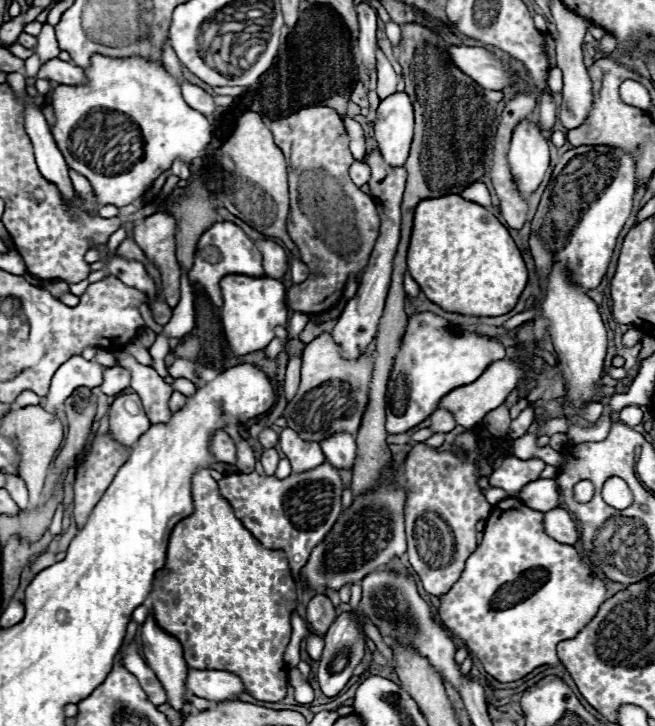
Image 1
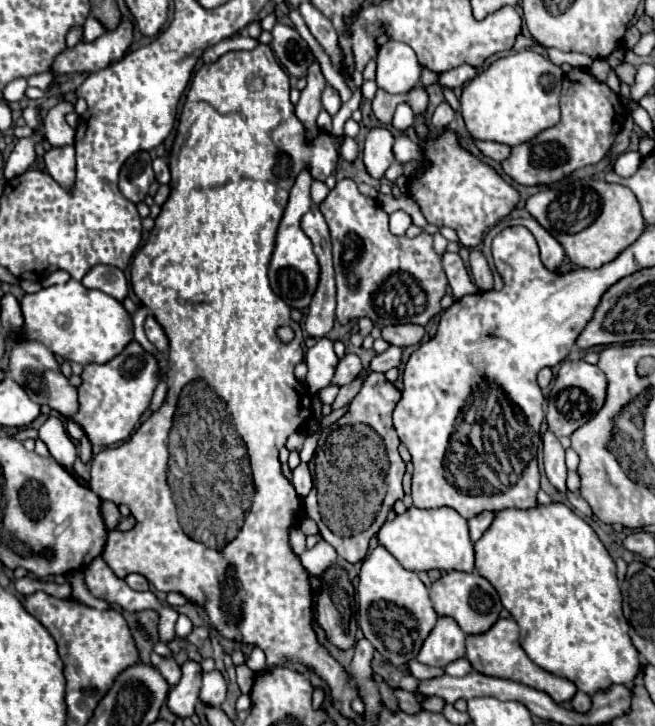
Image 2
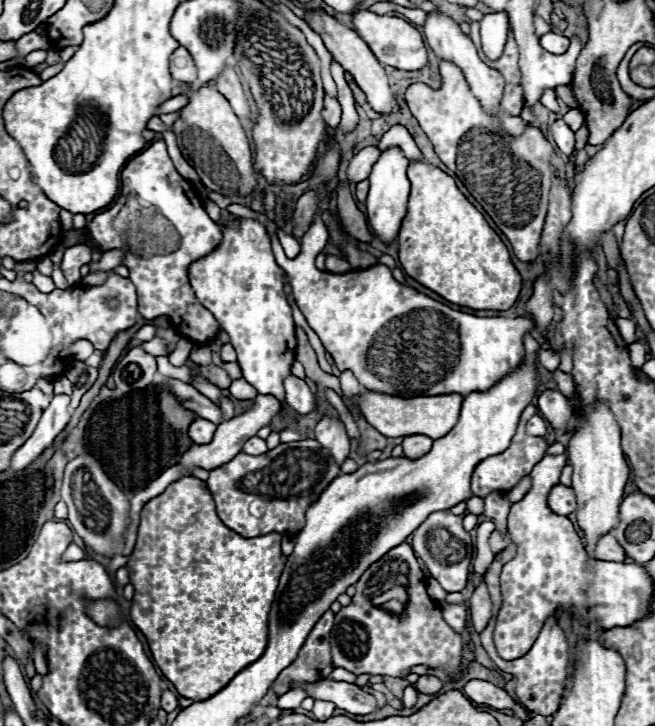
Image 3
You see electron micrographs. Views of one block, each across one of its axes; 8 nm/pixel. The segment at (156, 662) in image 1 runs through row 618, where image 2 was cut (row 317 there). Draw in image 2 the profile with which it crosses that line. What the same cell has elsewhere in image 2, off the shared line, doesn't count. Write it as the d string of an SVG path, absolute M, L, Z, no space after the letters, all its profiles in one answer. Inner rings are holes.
M148 316L146 318L146 324L144 324L144 330L146 330L146 336L148 336L148 340L162 352L162 354L166 354L168 352L168 338L166 338L166 332L164 332L164 328L154 320L154 316Z

